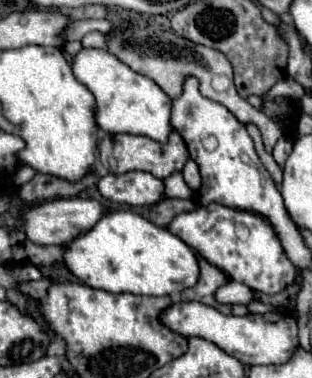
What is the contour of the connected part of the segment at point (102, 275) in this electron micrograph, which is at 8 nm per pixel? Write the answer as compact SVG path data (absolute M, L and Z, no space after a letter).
M130 210L108 212L92 230L70 242L66 266L84 284L114 294L176 296L200 278L198 256L182 238Z

